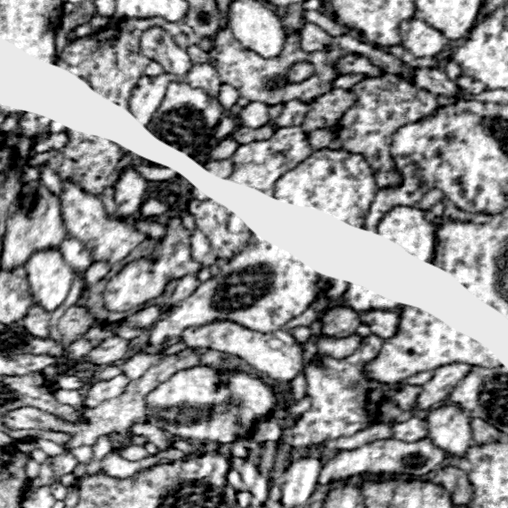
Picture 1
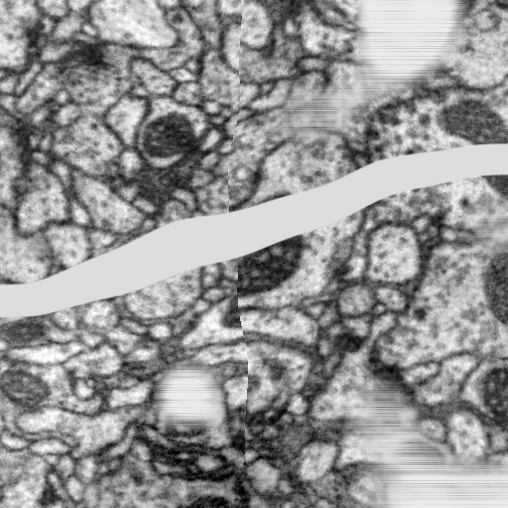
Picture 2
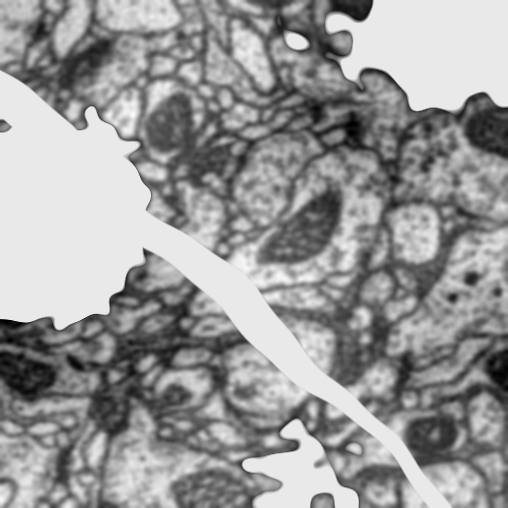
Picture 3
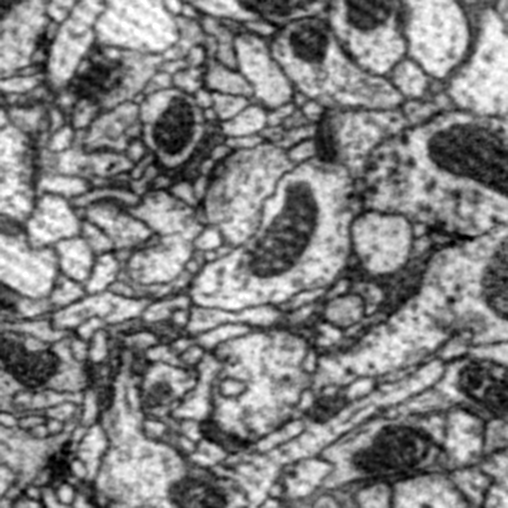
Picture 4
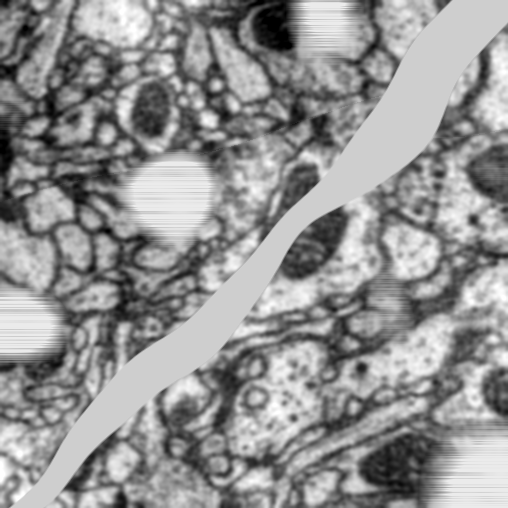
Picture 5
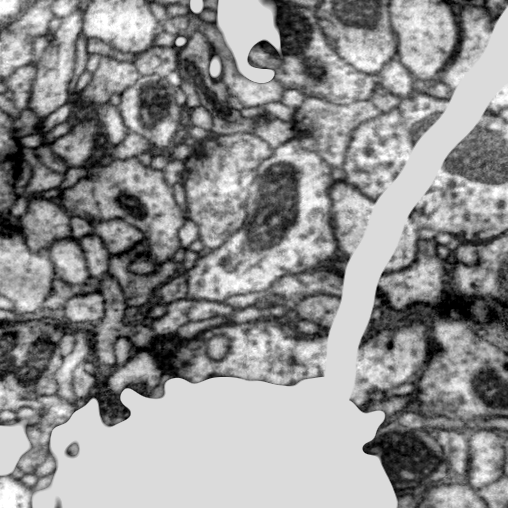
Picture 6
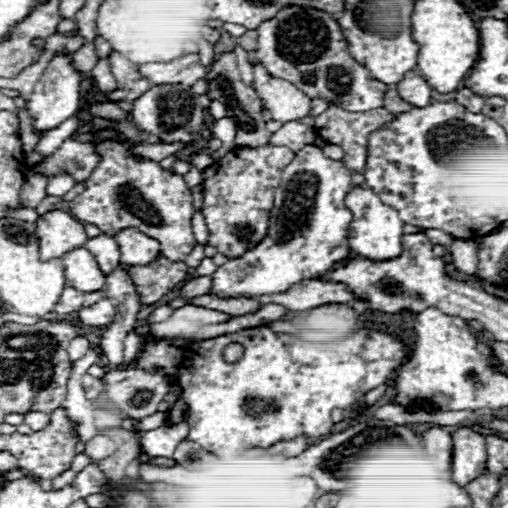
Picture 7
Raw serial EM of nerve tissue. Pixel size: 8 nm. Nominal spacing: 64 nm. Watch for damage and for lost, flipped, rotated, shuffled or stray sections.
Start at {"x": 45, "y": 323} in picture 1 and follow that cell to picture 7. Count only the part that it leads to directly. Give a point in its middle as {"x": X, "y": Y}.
{"x": 72, "y": 301}

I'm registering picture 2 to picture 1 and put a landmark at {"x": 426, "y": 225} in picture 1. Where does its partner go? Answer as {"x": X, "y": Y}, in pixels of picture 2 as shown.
{"x": 417, "y": 244}

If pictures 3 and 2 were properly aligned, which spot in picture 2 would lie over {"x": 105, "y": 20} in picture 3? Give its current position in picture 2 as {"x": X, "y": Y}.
{"x": 101, "y": 29}

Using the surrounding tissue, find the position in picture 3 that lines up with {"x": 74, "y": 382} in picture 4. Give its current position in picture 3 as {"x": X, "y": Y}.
{"x": 76, "y": 392}

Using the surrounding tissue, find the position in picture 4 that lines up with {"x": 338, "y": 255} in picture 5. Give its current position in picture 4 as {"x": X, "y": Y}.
{"x": 314, "y": 246}

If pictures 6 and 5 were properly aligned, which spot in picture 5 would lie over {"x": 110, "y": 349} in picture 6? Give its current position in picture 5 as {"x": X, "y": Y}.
{"x": 120, "y": 340}

